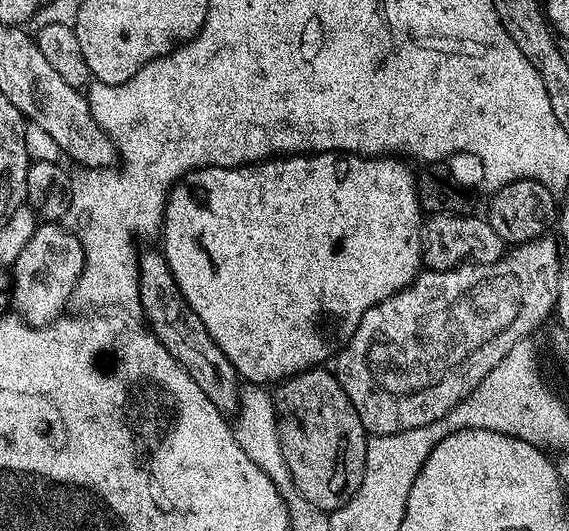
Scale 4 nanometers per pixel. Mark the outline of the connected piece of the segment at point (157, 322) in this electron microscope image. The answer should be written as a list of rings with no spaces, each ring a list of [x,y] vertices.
[[[163,253],[139,255],[140,263],[140,297],[138,306],[144,309],[144,318],[148,321],[147,329],[156,337],[157,342],[162,343],[164,350],[170,352],[171,356],[180,366],[190,372],[190,376],[210,396],[210,404],[220,410],[225,416],[236,413],[236,403],[242,389],[241,379],[236,373],[234,364],[226,360],[222,348],[214,344],[210,332],[194,316],[194,308],[186,304],[170,268],[166,264]]]

